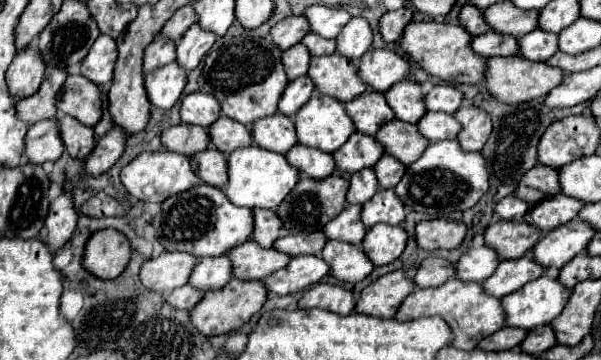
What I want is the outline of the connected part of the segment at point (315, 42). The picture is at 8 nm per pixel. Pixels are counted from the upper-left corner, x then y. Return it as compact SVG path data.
M307 33L303 39L301 39L303 45L307 45L309 53L313 57L321 57L321 55L331 55L335 53L337 45L335 45L335 39L323 39L323 37L317 37L315 33Z

